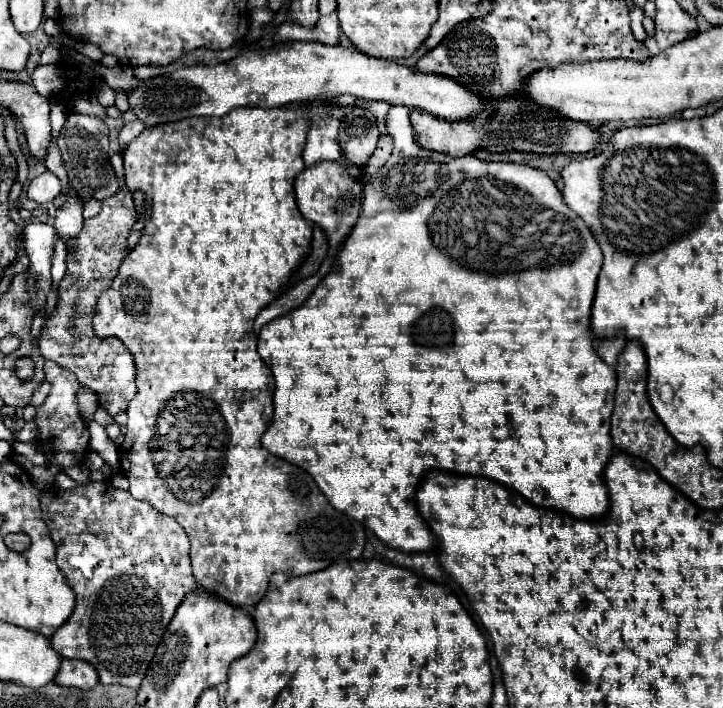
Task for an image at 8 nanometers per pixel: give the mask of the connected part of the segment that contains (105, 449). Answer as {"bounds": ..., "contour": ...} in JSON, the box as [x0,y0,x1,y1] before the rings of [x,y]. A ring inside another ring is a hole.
{"bounds":[89,421,119,469],"contour":[[[91,421],[89,423],[89,433],[91,433],[91,439],[93,443],[91,449],[113,469],[119,469],[119,453],[117,453],[117,445],[113,443],[113,439],[109,439],[107,431],[103,425],[99,425],[97,421]]]}

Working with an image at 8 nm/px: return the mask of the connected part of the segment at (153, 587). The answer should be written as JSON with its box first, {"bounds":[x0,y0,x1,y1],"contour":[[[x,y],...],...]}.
{"bounds":[41,481,197,689],"contour":[[[109,481],[85,487],[79,485],[67,491],[45,489],[41,495],[41,509],[43,521],[57,547],[57,567],[77,597],[75,611],[51,637],[53,649],[67,659],[83,659],[95,665],[103,685],[119,683],[139,689],[175,609],[187,593],[197,589],[191,573],[189,537],[185,529],[149,503],[131,497],[129,491],[115,489]]]}

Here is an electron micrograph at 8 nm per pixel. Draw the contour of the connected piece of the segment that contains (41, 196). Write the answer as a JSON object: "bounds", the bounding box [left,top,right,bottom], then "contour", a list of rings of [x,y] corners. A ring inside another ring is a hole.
{"bounds":[27,171,61,203],"contour":[[[45,171],[45,173],[37,175],[27,187],[27,199],[37,201],[37,203],[49,203],[57,195],[61,195],[61,181],[51,171]]]}

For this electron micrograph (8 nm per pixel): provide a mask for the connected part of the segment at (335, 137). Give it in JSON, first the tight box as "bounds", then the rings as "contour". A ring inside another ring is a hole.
{"bounds":[303,107,365,181],"contour":[[[319,107],[311,109],[311,117],[313,125],[307,133],[303,149],[305,165],[311,167],[321,161],[335,161],[345,167],[345,171],[349,173],[349,177],[353,177],[353,181],[359,181],[365,165],[347,165],[347,157],[343,157],[339,149],[339,121],[323,113],[323,109]]]}

